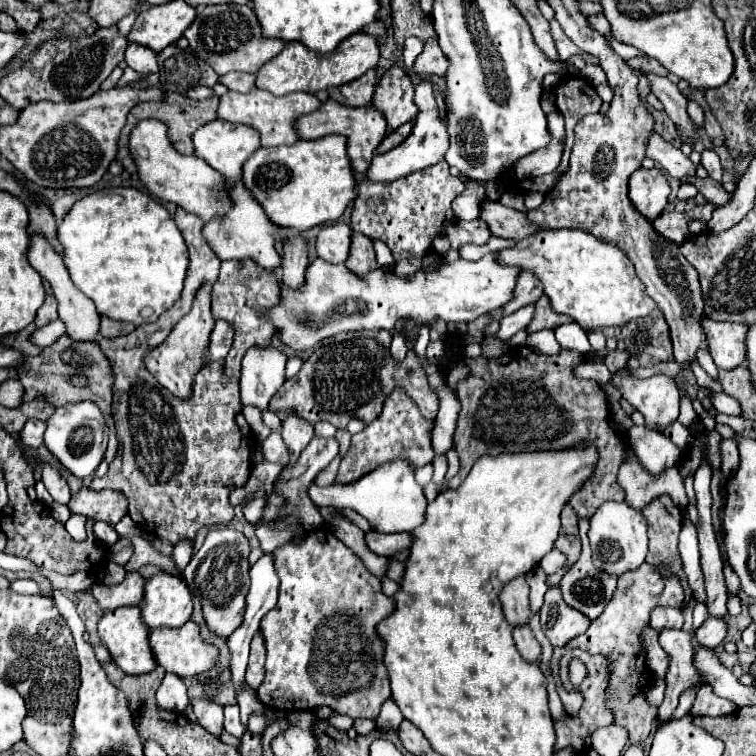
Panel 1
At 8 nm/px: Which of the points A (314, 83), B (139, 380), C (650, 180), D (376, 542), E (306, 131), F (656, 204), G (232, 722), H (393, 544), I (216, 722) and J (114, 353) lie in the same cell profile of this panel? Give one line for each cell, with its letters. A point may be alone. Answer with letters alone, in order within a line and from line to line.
A
B J
C F
D H
E
G
I

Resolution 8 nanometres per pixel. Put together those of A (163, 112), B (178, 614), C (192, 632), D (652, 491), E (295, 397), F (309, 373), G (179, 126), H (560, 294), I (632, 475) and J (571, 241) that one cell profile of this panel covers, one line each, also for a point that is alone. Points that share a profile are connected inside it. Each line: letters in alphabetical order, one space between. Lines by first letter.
A G
B
C
D I
E F
H J

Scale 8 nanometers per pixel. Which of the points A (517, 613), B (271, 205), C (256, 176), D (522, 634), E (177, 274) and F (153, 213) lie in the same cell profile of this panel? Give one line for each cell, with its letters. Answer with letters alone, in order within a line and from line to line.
A
B C
D
E F

